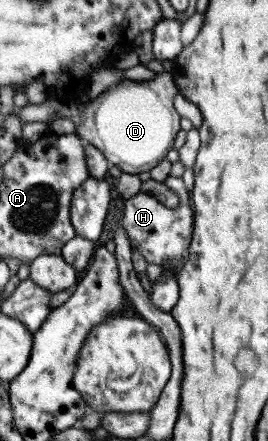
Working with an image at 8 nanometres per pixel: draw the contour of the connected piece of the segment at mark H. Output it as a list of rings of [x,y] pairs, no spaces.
[[[169,176],[162,180],[164,187],[172,190],[178,198],[178,205],[169,208],[154,196],[138,192],[124,200],[120,225],[124,228],[129,246],[138,248],[146,264],[161,265],[163,261],[179,262],[185,257],[192,235],[193,211],[190,192],[184,187],[181,177]]]

